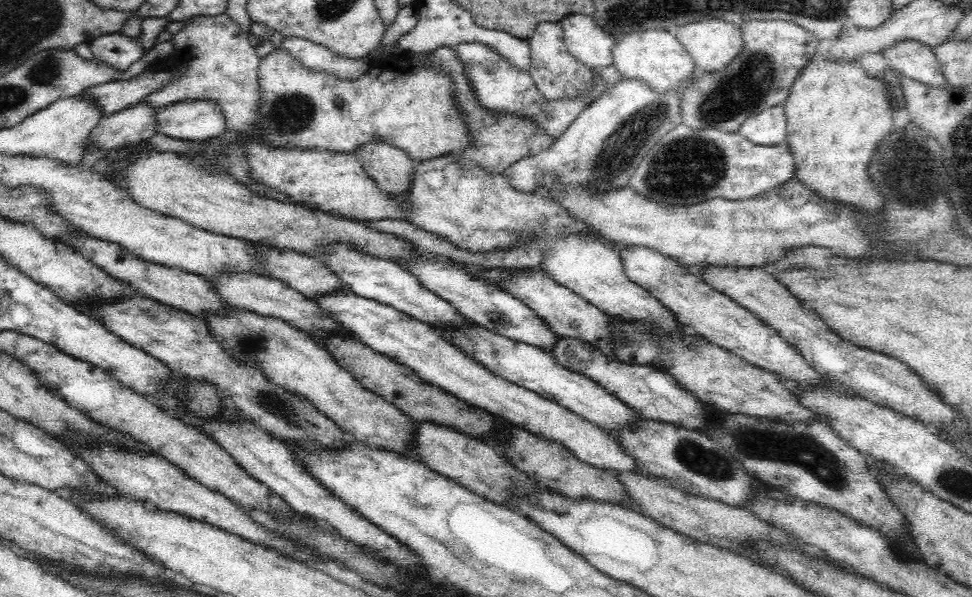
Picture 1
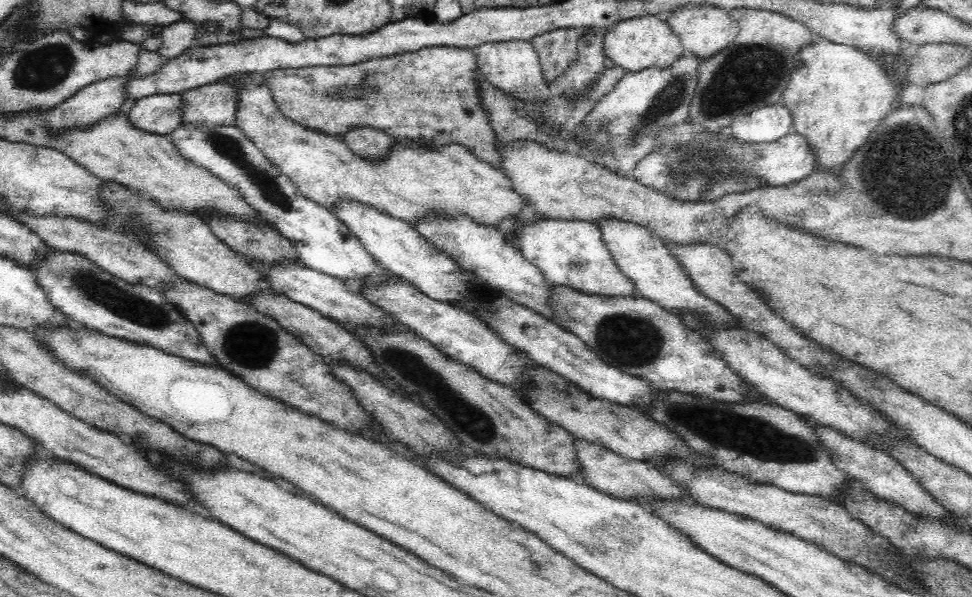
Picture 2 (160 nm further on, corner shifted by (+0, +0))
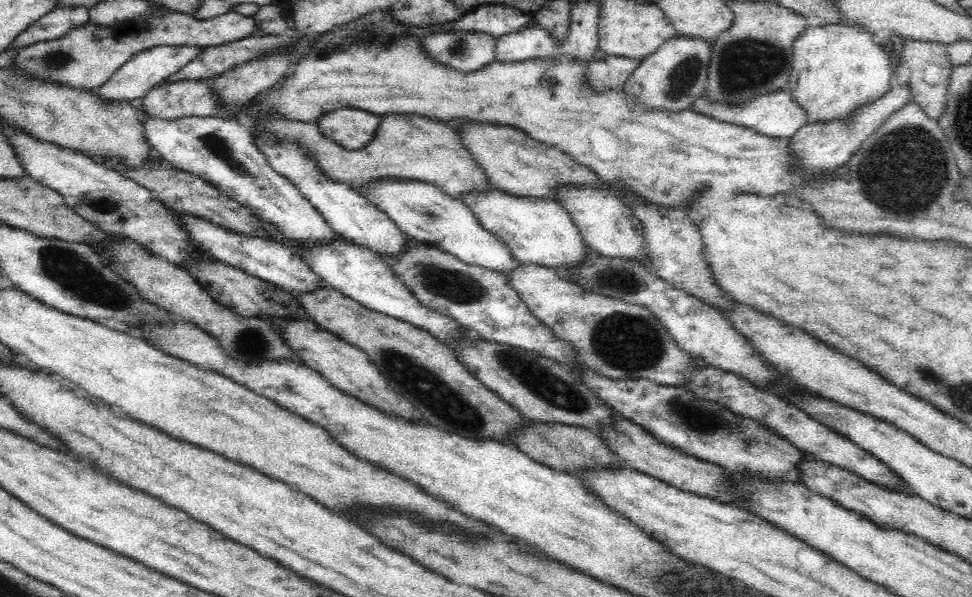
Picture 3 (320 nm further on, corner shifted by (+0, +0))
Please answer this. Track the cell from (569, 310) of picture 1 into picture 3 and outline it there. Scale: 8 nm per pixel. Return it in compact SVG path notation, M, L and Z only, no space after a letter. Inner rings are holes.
M389 177L373 179L358 192L388 215L401 233L418 243L452 254L458 261L495 270L505 277L516 268L517 261L509 254L508 248L482 228L474 213L460 199L448 196L436 185Z

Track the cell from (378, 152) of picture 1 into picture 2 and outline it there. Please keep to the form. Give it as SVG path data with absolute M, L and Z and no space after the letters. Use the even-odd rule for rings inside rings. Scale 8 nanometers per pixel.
M368 125L353 127L340 138L356 157L372 161L384 159L394 140L384 131Z

